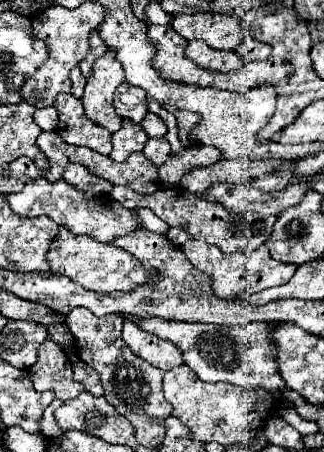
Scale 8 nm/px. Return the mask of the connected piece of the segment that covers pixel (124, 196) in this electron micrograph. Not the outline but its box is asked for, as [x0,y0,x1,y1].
[110,187,276,253]

